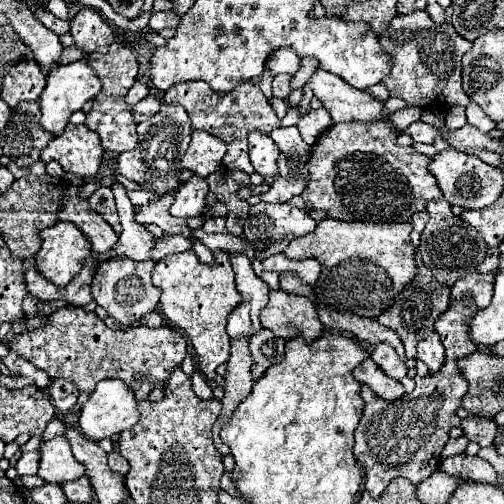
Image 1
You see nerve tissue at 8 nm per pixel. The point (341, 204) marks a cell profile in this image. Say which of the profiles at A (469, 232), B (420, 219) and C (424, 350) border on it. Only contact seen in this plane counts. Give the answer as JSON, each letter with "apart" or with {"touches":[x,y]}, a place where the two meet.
{"A":{"touches":[432,200]},"B":{"touches":[416,212]},"C":"apart"}

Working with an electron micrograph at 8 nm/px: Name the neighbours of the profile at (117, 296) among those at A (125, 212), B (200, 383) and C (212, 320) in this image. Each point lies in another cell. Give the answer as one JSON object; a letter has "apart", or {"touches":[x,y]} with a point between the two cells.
{"A":{"touches":[133,259]},"B":"apart","C":{"touches":[156,285]}}

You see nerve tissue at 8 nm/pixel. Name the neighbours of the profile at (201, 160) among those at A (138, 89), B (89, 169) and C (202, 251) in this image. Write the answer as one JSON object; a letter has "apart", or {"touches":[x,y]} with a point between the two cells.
{"A":"apart","B":"apart","C":"apart"}

